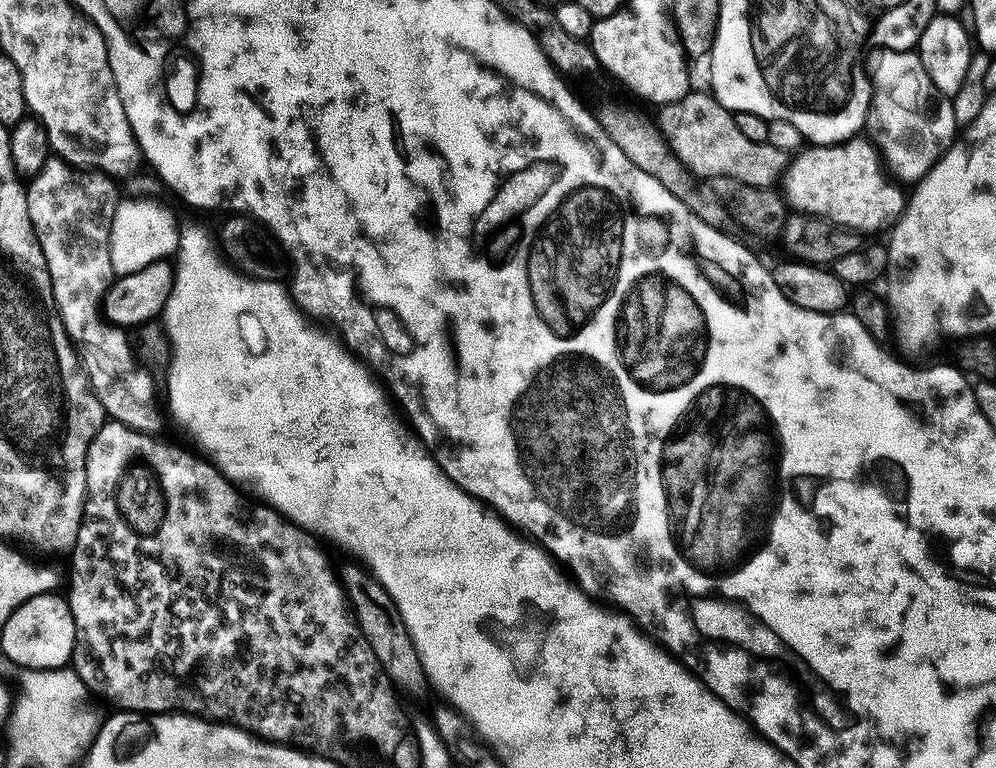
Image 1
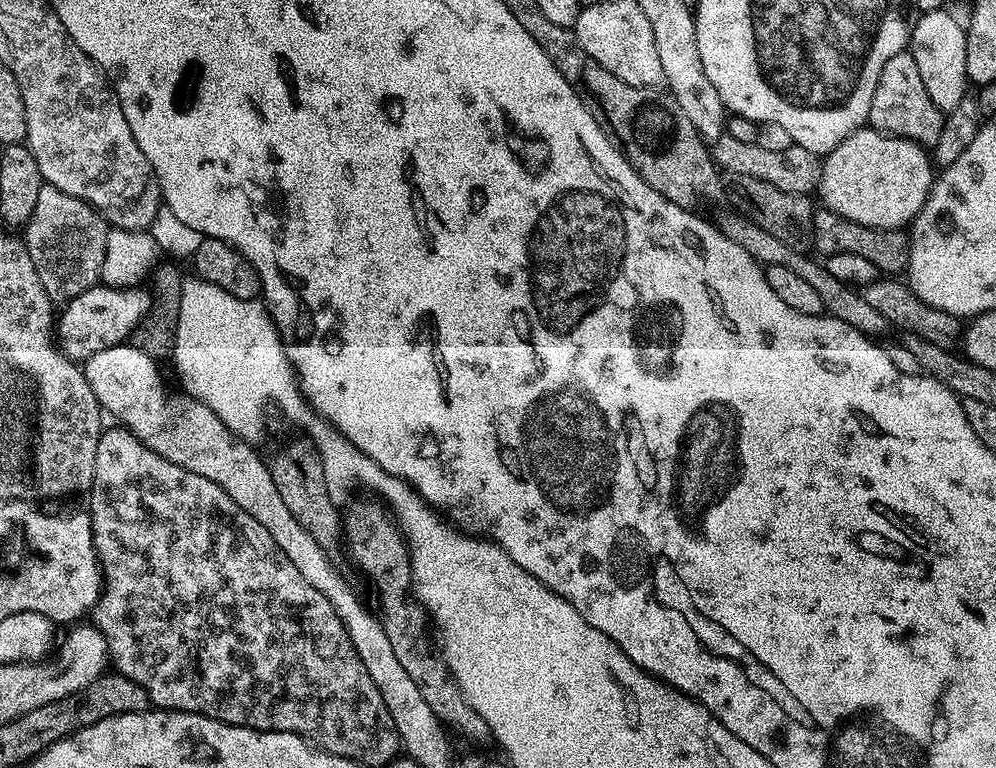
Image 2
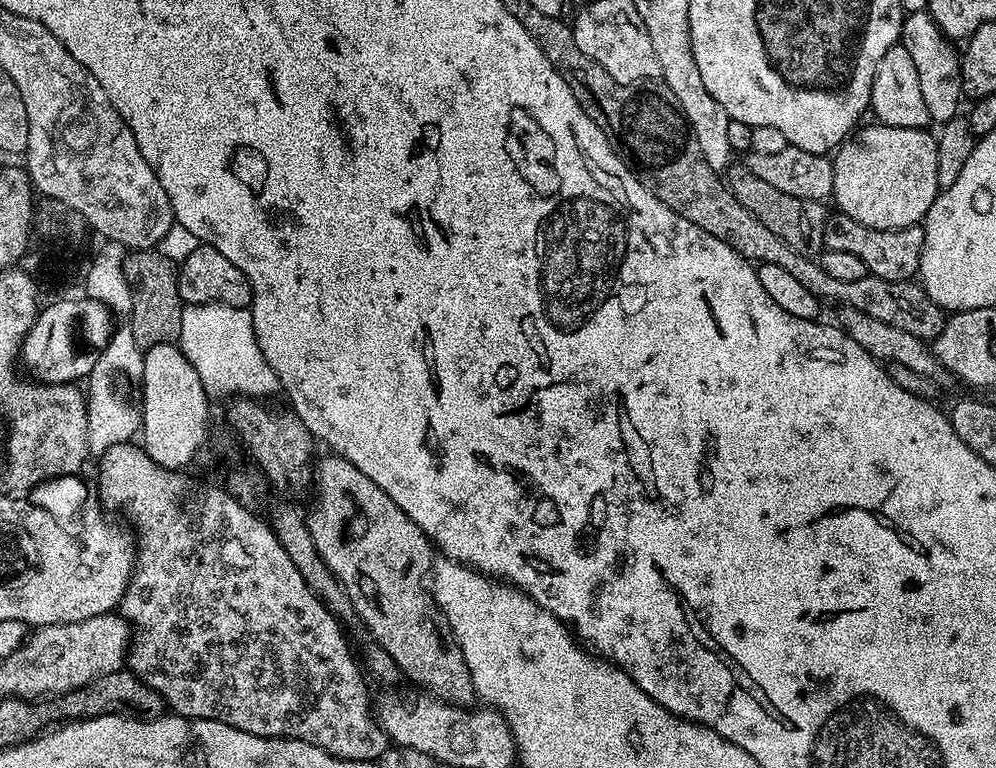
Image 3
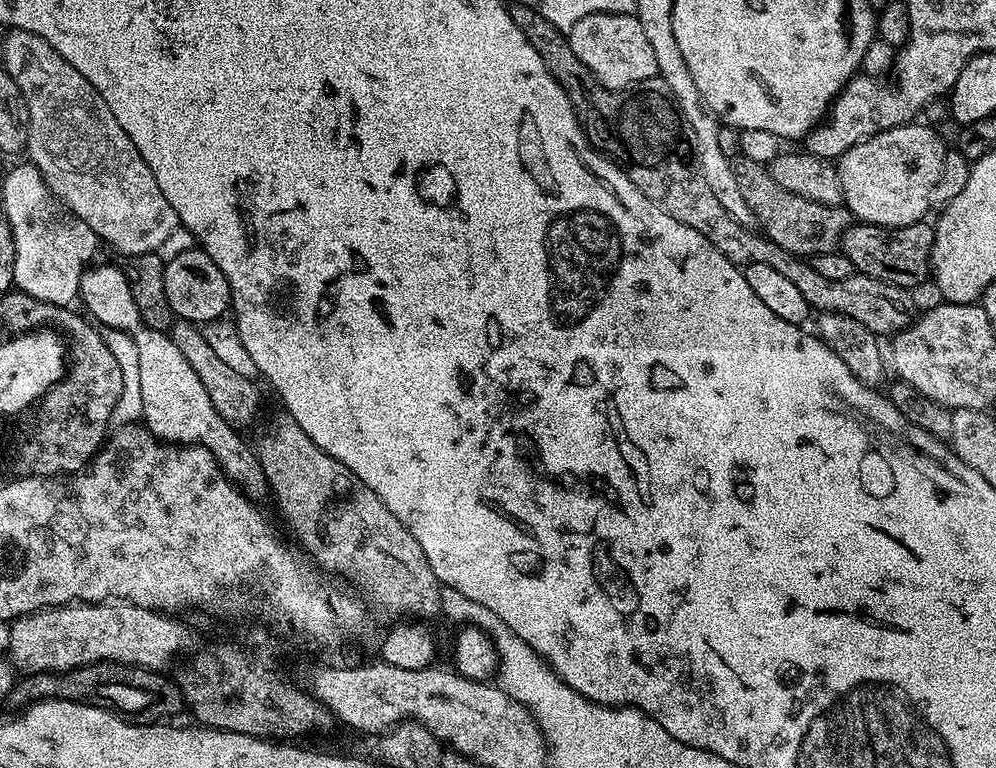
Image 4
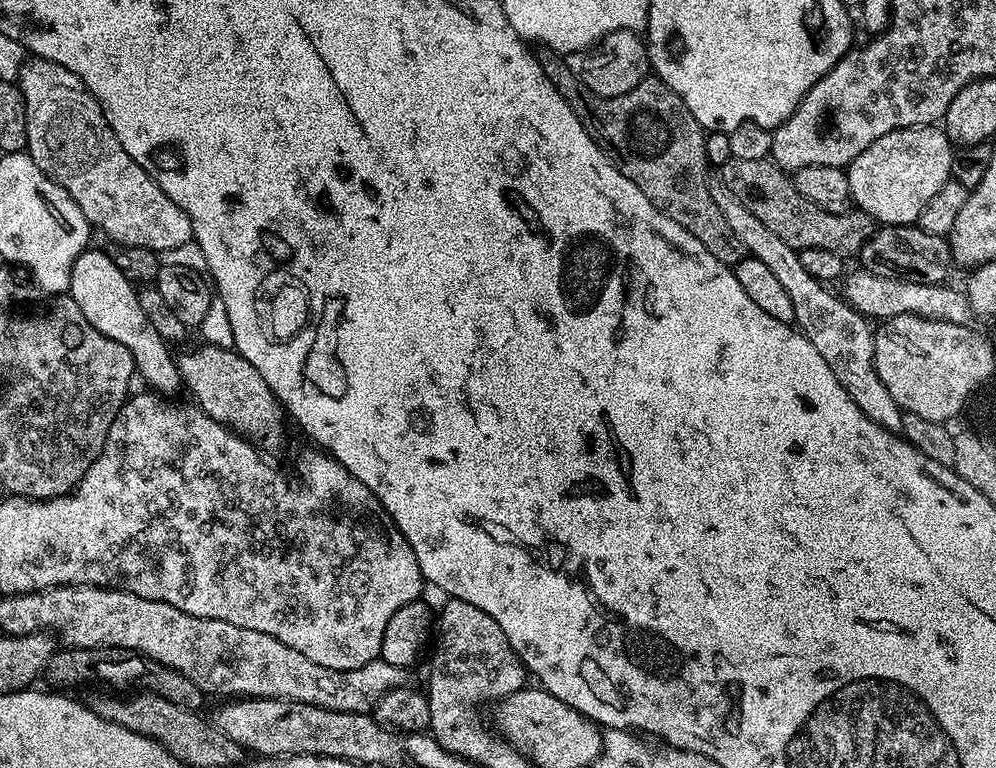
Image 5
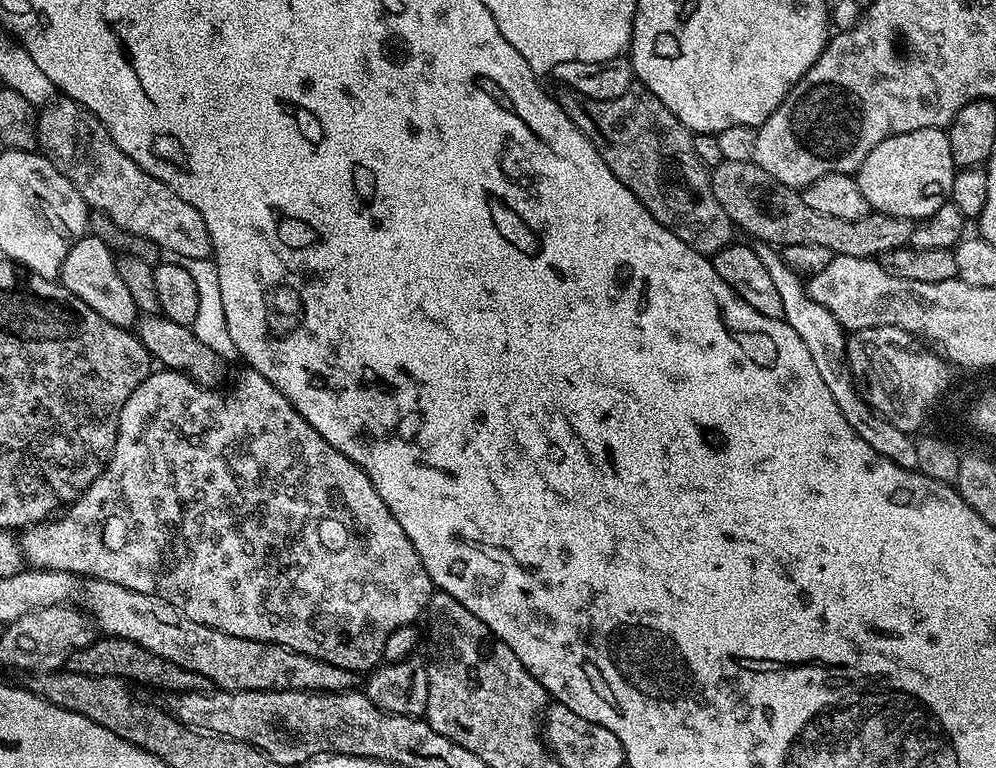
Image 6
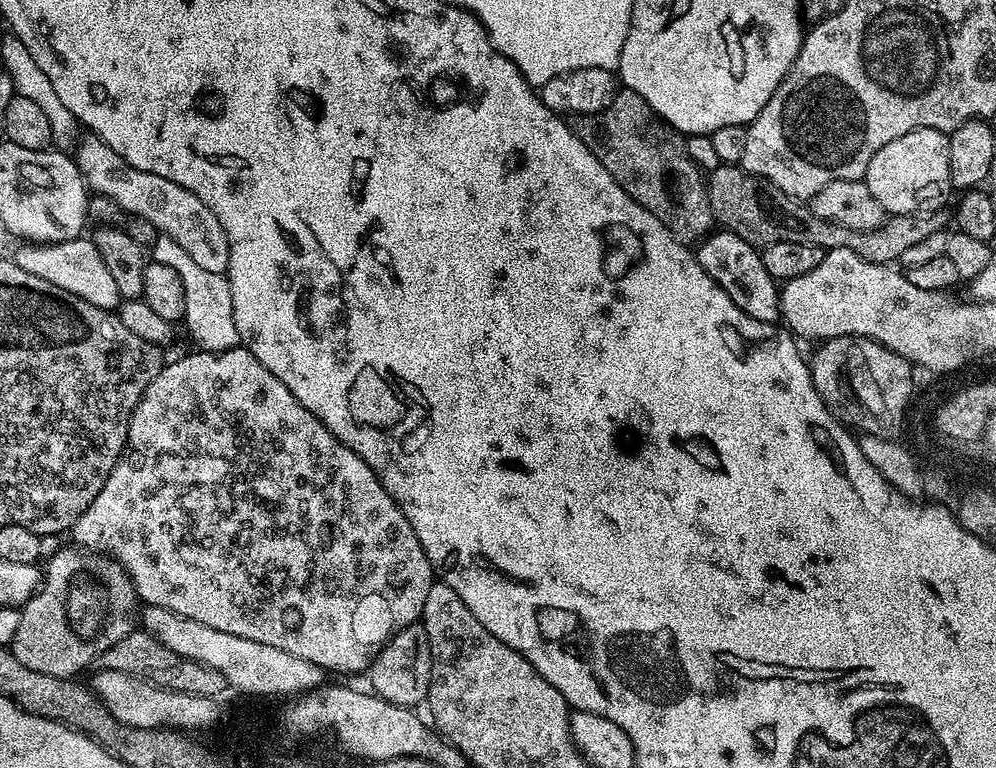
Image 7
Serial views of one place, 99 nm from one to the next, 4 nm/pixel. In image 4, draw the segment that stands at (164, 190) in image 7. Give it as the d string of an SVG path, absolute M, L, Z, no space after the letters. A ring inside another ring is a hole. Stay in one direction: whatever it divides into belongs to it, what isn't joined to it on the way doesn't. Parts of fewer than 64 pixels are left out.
M21 28L11 29L7 35L8 37L4 40L4 64L2 64L2 68L3 71L10 74L10 78L14 78L14 82L18 82L18 90L22 90L22 98L26 98L26 110L28 111L26 156L30 163L40 171L52 195L69 212L73 212L78 219L86 222L86 226L90 226L90 230L94 230L96 237L103 243L105 240L110 247L117 248L120 254L137 256L138 254L160 250L160 247L175 234L176 228L178 232L181 227L180 219L178 214L174 214L174 206L170 206L170 202L166 202L162 190L158 190L158 182L154 182L154 174L150 170L150 166L146 166L142 154L138 154L138 146L134 146L134 142L130 142L130 134L126 134L126 130L122 130L122 126L118 126L118 118L114 118L114 114L110 114L110 106L106 106L106 102L100 97L98 90L94 90L94 86L90 86L90 82L86 78L82 78L82 74L78 74L78 70L74 70L74 66L70 66L66 62L66 58L62 58L62 54L58 54L58 50L54 50L54 46L50 46L50 42L46 42L38 34L27 32Z

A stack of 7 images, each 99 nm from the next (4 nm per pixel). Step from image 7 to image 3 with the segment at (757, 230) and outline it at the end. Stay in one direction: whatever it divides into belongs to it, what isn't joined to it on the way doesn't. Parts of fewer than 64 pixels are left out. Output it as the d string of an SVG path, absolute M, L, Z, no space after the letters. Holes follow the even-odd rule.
M746 166L736 167L729 167L726 173L726 183L734 198L738 198L738 202L742 202L742 206L746 206L766 230L778 234L786 246L805 256L815 257L824 248L824 223L830 215L829 209L824 209L825 205L818 200L799 200L794 194L782 194L782 190L768 185Z

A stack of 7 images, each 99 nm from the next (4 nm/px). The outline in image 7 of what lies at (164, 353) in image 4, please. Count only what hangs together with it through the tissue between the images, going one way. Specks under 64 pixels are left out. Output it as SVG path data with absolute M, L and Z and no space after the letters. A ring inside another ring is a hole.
M77 238L63 240L57 244L38 244L24 242L14 255L14 263L26 274L38 274L38 278L46 278L46 282L54 282L54 286L62 286L70 294L90 302L90 306L119 309L122 297L106 262L102 262L102 254L92 245L91 239Z

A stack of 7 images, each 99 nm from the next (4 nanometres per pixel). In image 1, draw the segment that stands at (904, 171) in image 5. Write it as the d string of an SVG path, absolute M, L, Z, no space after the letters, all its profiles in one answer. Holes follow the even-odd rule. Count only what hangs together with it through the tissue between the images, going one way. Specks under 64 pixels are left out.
M853 138L842 144L805 147L791 161L782 180L783 195L797 213L820 216L832 224L842 225L843 228L854 228L861 234L876 232L879 228L891 229L892 225L899 220L906 207L905 193L900 193L899 187L901 188L901 185L895 179L890 178L886 171L882 157L876 151L876 145L867 138Z

